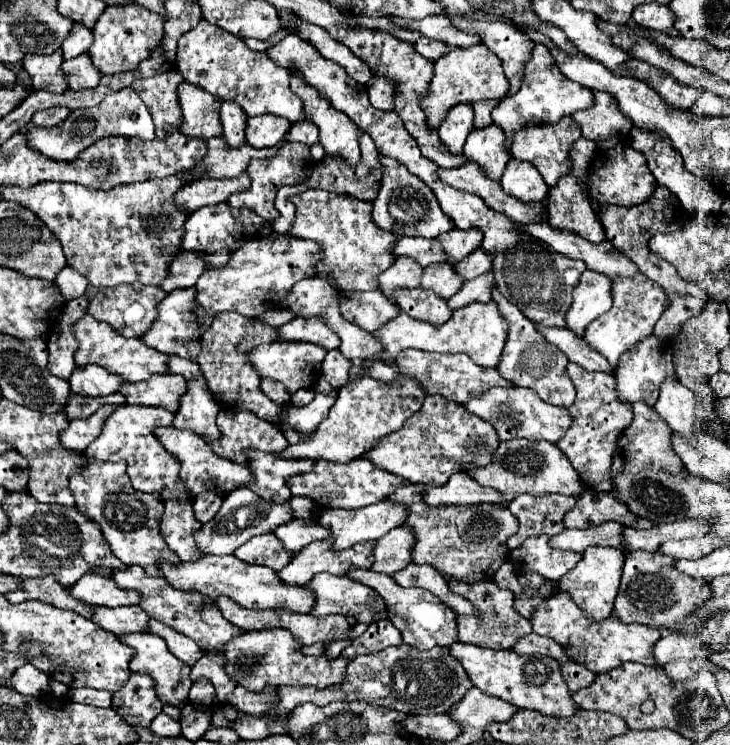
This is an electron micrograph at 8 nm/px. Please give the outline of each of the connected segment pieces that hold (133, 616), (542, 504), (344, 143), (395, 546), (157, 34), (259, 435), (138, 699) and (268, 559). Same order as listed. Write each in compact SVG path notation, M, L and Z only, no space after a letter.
M120 606L120 608L94 608L92 620L112 632L114 636L122 634L148 634L150 616L140 606Z
M520 494L510 502L510 512L520 520L520 530L508 540L508 548L520 548L528 536L560 534L564 530L564 514L574 508L576 500L564 494L530 496Z
M290 72L290 88L296 96L300 96L304 104L304 114L308 120L312 120L320 128L320 144L324 146L326 154L338 154L342 156L348 164L358 164L360 160L360 146L358 138L362 134L344 112L336 112L316 88L310 84L304 84L296 72Z
M400 526L382 536L374 548L376 572L398 572L412 562L412 532Z
M116 4L108 6L100 14L100 20L94 26L94 44L90 46L88 54L102 74L130 72L158 48L162 38L164 20L160 14L150 12L140 4Z
M226 408L218 414L216 422L222 436L220 440L210 442L210 446L226 460L234 460L238 464L248 466L248 458L244 456L246 450L280 452L288 446L284 434L274 424L256 418L252 412L236 412L232 408Z
M132 674L128 684L112 698L112 710L130 726L148 728L162 712L162 702L154 692L154 682L146 674Z
M272 534L252 536L234 554L246 564L262 564L274 572L280 572L280 568L284 568L294 556L294 552L284 552L284 548L280 548L280 540Z

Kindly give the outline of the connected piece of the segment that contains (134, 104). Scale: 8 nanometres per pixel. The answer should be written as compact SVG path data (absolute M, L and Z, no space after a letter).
M124 88L120 92L108 94L100 106L86 108L86 110L74 110L62 124L58 124L54 128L48 128L48 130L32 128L26 134L26 138L34 150L38 150L40 154L44 154L52 160L64 160L64 162L72 162L84 148L88 148L90 144L94 144L96 140L100 140L104 136L138 136L144 140L154 138L152 116L150 116L148 108L144 106L144 102L140 100L140 96L136 92L132 92L132 88Z

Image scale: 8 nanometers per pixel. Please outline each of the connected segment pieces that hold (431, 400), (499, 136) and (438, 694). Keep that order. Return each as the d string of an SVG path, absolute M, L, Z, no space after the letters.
M428 396L422 408L410 416L398 432L384 436L364 458L410 480L412 484L418 482L428 486L444 486L456 472L466 472L470 466L488 466L498 446L500 440L492 424L468 414L464 406L442 396Z
M490 124L488 128L474 128L464 144L464 156L478 162L492 180L500 180L510 152L504 152L504 132Z
M408 644L392 646L376 654L356 656L346 670L344 684L330 686L324 690L318 688L298 688L298 686L280 686L280 714L294 710L304 702L312 702L316 706L326 706L336 700L360 700L372 706L384 706L398 712L408 714L440 714L448 712L452 704L460 702L464 694L472 688L468 674L462 664L450 654L450 648L432 648L432 650L414 650Z

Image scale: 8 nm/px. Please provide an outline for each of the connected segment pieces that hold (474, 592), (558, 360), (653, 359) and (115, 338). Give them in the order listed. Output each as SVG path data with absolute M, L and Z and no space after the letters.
M450 580L450 588L458 594L466 596L482 612L480 618L458 614L458 640L462 644L474 644L474 646L492 648L492 650L510 650L512 644L516 644L516 640L520 640L520 636L526 636L532 632L530 620L522 618L512 608L514 594L498 588L492 580L484 580L480 584L464 584L462 580Z
M496 288L492 290L492 296L494 296L492 300L498 302L502 316L510 322L510 334L508 334L506 346L502 350L498 372L516 386L532 388L548 404L558 404L558 406L568 408L576 396L576 390L566 374L566 364L568 364L566 354L560 348L546 342L546 338L536 330L536 326L528 318L524 318L524 314L514 304L510 304Z
M652 334L650 338L640 340L640 344L636 344L636 348L632 348L632 352L624 352L624 356L620 358L620 364L616 370L620 400L632 402L632 404L646 402L646 404L654 406L654 402L658 400L660 384L664 382L664 378L674 378L674 376L676 376L676 372L672 366L670 348L660 344L660 340L656 340L656 336Z
M86 314L74 326L74 334L80 342L80 348L76 350L76 364L80 368L84 368L88 362L94 362L94 364L104 366L112 374L122 376L128 382L142 382L142 380L148 380L148 376L152 376L152 374L166 374L168 372L168 356L156 352L154 348L148 348L138 338L120 336L108 324L94 320L90 314Z

